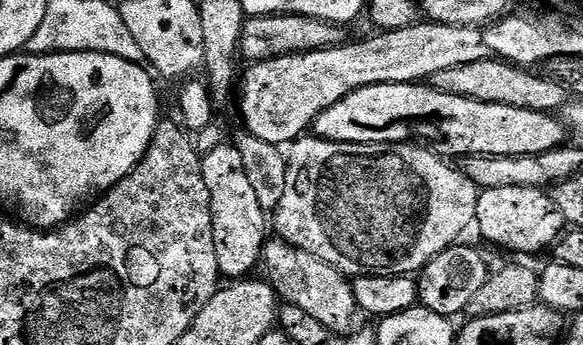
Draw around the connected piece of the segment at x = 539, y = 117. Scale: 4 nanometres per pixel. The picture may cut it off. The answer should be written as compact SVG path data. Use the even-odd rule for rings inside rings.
M384 83L383 85L360 87L358 91L356 91L355 93L351 93L347 97L343 97L343 101L339 101L335 105L331 105L331 109L327 109L325 112L323 112L323 114L313 122L311 131L312 134L318 139L330 139L331 141L335 141L336 143L407 143L410 141L420 141L425 145L433 145L429 143L445 143L446 149L449 150L451 154L461 155L460 157L468 157L471 155L538 155L539 153L543 153L544 151L550 151L551 149L562 146L562 144L566 142L565 133L567 135L566 124L562 122L562 120L558 118L556 114L547 111L532 111L531 109L525 109L523 107L512 107L511 105L505 105L503 103L480 103L478 99L468 99L467 97L463 97L462 95L452 95L447 91L438 91L437 88L432 85L422 85L421 83Z

